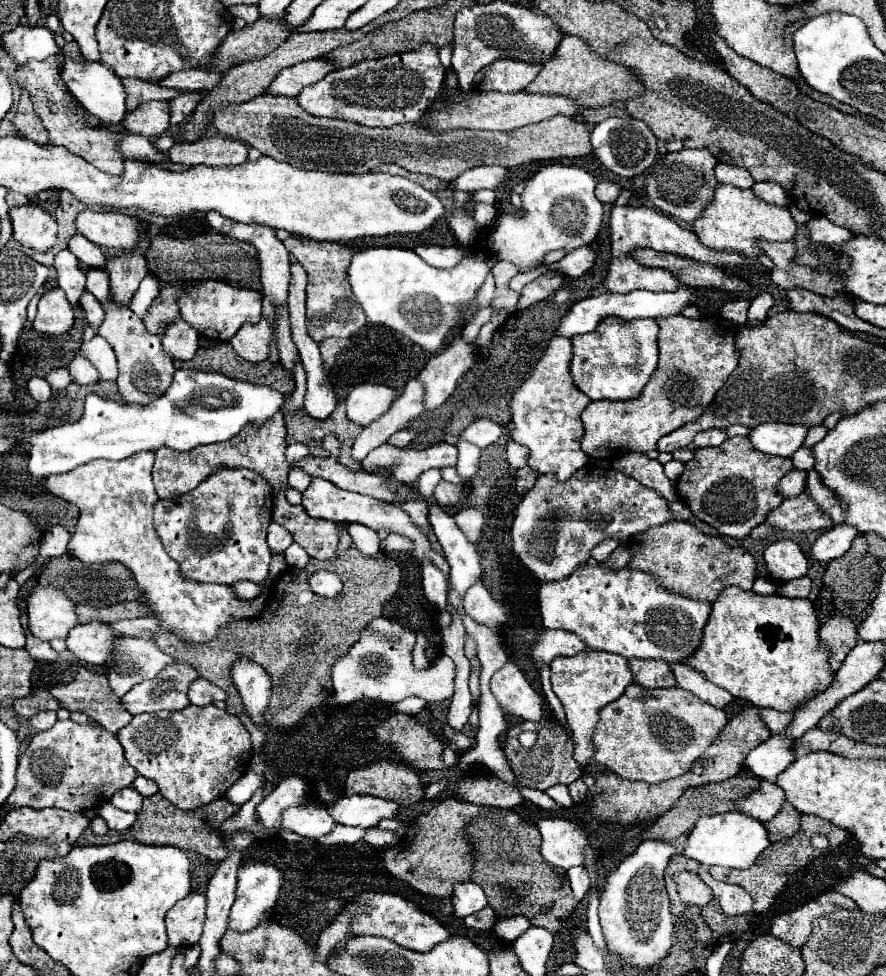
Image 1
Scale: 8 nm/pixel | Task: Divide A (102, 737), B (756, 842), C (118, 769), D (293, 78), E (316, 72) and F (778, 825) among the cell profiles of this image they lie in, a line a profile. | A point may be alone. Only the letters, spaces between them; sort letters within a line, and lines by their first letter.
A C
B
D E
F

